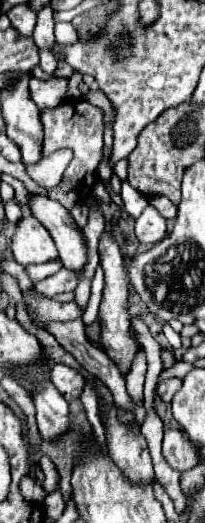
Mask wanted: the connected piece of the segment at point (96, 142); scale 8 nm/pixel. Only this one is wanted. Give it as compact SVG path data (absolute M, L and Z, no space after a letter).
M83 98L79 102L67 100L65 104L59 104L57 108L45 110L41 114L41 122L45 126L43 156L51 156L53 152L57 152L61 148L71 148L71 152L73 152L73 160L65 170L63 182L59 186L55 186L53 190L49 190L49 198L61 202L67 210L71 210L79 198L83 200L89 196L91 174L95 176L95 170L103 156L103 112Z

